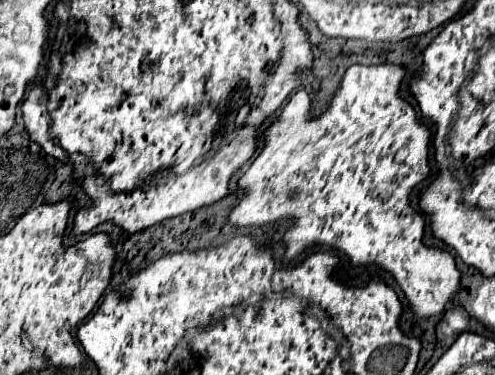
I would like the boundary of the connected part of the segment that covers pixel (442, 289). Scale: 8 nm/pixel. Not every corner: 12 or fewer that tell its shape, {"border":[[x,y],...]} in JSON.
{"border":[[352,65],[330,109],[298,91],[228,223],[290,219],[394,275],[414,315],[458,289],[412,189],[430,131],[404,67]]}

